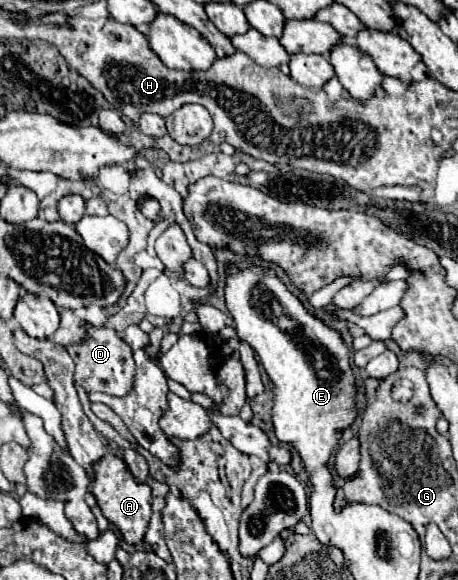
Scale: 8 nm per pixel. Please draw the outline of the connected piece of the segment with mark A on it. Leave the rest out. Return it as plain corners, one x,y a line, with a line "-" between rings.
107,441
107,455
101,457
97,463
93,463
93,475
91,475
91,493
105,515
105,519
115,525
127,545
137,545
143,541
147,529
149,529
149,517
151,517
151,487
147,483
139,483
135,475
125,467
125,461
121,455
115,455
119,447

